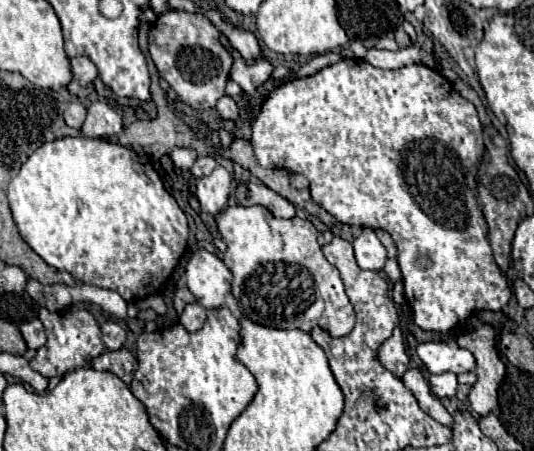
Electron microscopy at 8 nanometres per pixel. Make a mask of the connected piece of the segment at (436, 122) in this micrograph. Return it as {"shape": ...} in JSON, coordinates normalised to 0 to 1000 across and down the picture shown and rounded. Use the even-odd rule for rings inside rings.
{"shape":[[[639,131],[635,140],[616,144],[582,171],[545,175],[545,180],[522,188],[519,197],[511,197],[500,211],[500,220],[493,224],[489,246],[474,268],[470,322],[474,322],[478,353],[481,353],[481,361],[489,361],[489,370],[537,375],[545,388],[552,388],[552,384],[571,388],[582,406],[579,410],[582,441],[594,455],[601,455],[612,472],[620,472],[635,494],[650,494],[661,503],[687,503],[687,508],[717,508],[736,525],[736,534],[743,539],[743,552],[747,552],[743,579],[747,579],[747,592],[755,605],[758,663],[766,667],[766,676],[773,685],[777,721],[785,721],[788,729],[796,729],[796,734],[841,734],[860,712],[875,707],[886,690],[904,690],[904,685],[938,690],[953,672],[957,641],[953,641],[949,619],[942,614],[942,605],[934,601],[934,592],[923,574],[923,557],[916,543],[916,508],[912,508],[912,490],[904,481],[897,432],[893,432],[890,388],[893,388],[893,370],[897,370],[897,357],[901,357],[904,335],[908,335],[904,282],[897,273],[897,259],[893,259],[886,228],[867,220],[822,157],[815,157],[800,144],[766,144],[766,149],[728,157],[728,153],[706,153],[680,131]],[[785,565],[803,570],[807,588],[785,592],[781,588]]]}

